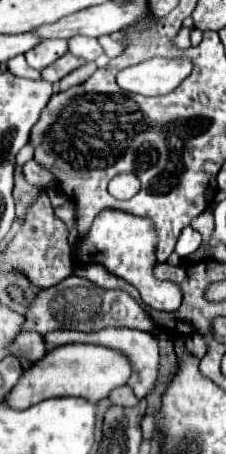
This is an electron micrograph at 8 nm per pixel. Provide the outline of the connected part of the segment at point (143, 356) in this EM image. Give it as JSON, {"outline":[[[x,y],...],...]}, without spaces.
{"outline":[[[101,329],[101,331],[95,331],[95,333],[83,333],[83,331],[51,331],[47,335],[43,335],[45,343],[49,345],[49,349],[53,347],[59,347],[59,345],[67,345],[67,343],[93,343],[93,345],[103,345],[103,347],[109,347],[109,349],[115,349],[115,351],[121,351],[129,363],[131,363],[131,377],[127,381],[127,387],[133,389],[135,397],[145,397],[157,383],[157,357],[159,357],[159,347],[157,347],[157,341],[151,333],[145,333],[145,331],[137,331],[137,329]]]}

